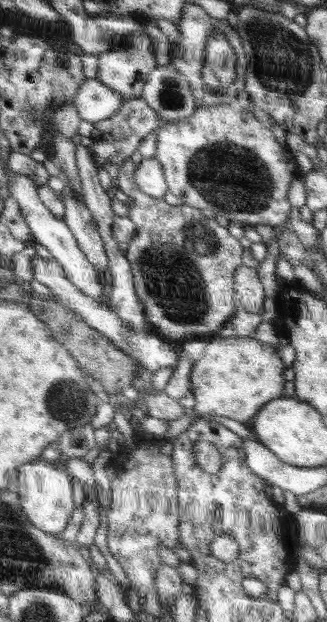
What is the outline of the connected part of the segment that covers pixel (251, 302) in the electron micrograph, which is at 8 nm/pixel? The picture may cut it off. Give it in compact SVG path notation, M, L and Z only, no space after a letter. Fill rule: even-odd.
M239 266L234 276L235 300L238 309L261 314L264 311L265 287L261 284L257 269Z

